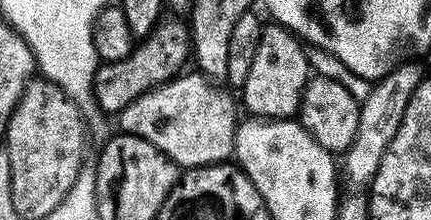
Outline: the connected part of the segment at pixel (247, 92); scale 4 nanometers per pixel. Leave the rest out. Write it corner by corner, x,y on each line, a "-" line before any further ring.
277,24
263,25
260,44
248,80
240,87
240,102
246,105
247,115
271,120
290,120
297,115
302,93
312,77
308,50
297,34

